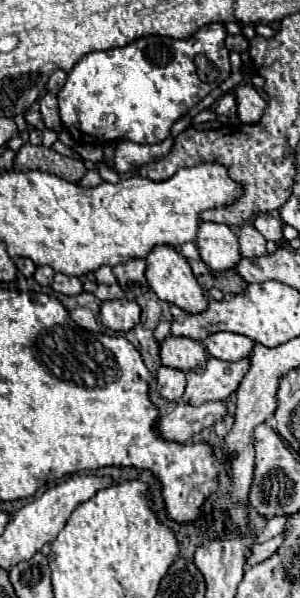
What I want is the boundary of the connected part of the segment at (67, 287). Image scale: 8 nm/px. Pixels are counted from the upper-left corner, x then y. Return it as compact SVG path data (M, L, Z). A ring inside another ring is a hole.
M56 274L52 288L54 288L54 292L66 294L66 296L76 296L76 294L82 292L82 282L80 282L80 278L76 278L76 276Z

